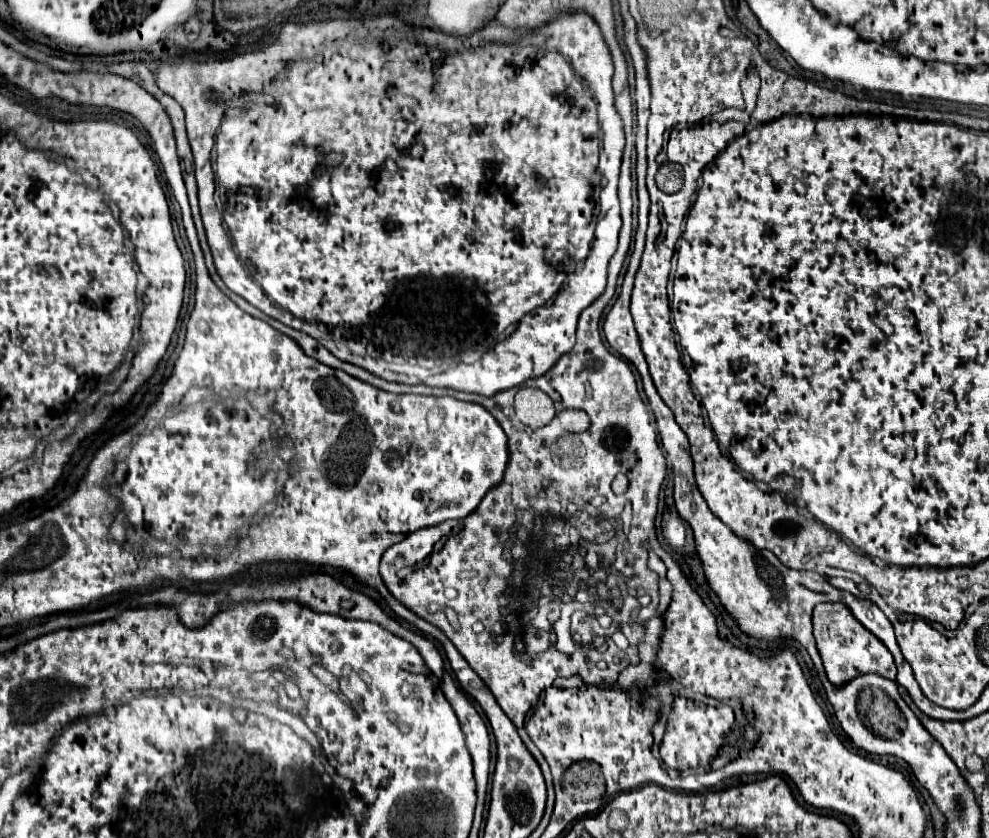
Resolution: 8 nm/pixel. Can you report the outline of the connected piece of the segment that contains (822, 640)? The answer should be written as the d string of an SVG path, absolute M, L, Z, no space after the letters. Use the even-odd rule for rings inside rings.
M818 603L812 613L812 625L816 647L824 661L830 683L844 685L864 673L878 673L890 681L896 681L896 665L892 653L884 647L884 643L880 643L878 637L874 637L862 623L858 623L858 619L854 619L844 603Z

